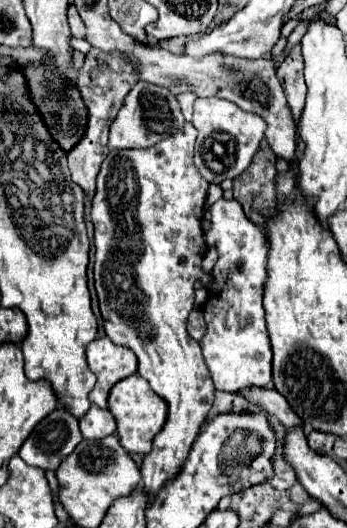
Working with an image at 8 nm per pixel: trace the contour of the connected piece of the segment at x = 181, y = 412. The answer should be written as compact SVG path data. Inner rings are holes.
M185 123L185 127L175 135L149 149L109 151L97 175L97 189L91 207L97 249L93 273L105 333L113 343L135 351L139 359L139 375L145 377L151 389L169 403L167 423L157 433L153 451L145 455L141 465L143 491L149 497L153 497L181 471L181 465L185 463L185 457L189 455L189 449L207 419L215 393L215 385L209 377L201 347L187 333L187 317L195 303L195 283L205 283L205 287L209 287L209 281L213 281L213 277L209 277L209 273L201 267L207 251L201 219L209 181L205 181L193 165L195 137L197 129L193 129L191 123Z

